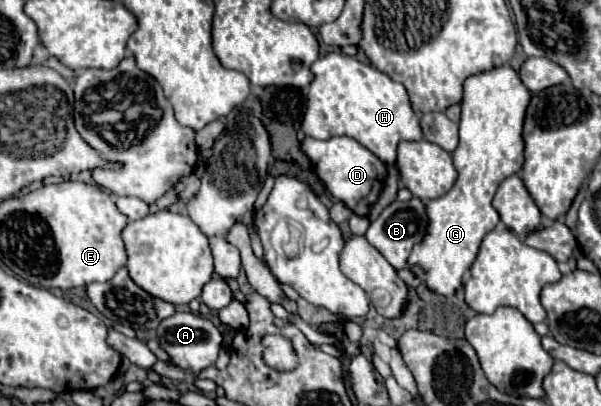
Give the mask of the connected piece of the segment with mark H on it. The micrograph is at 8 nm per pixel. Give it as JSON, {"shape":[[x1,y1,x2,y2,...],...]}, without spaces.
{"shape":[[327,53,311,65,311,71,315,79,309,89,307,111,301,123,305,135,315,139,337,135,353,137,387,165,397,161,397,145,401,141,423,139,419,115,411,107,407,89,385,73,345,53]]}

